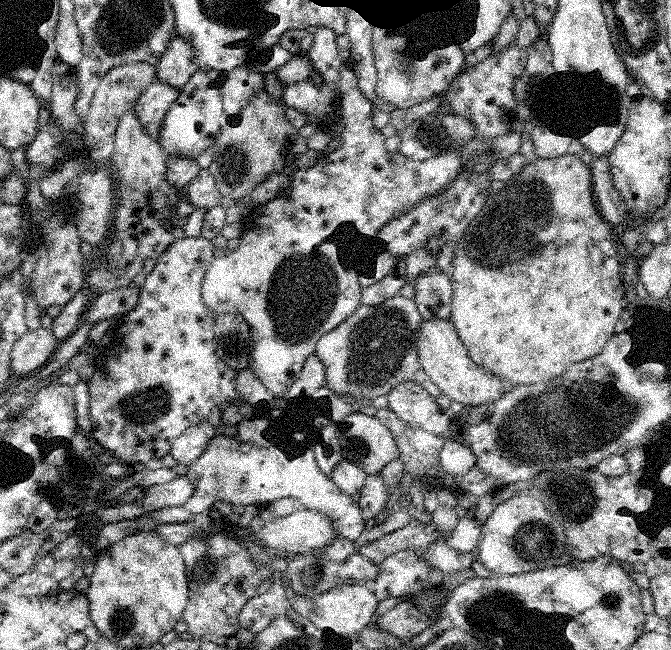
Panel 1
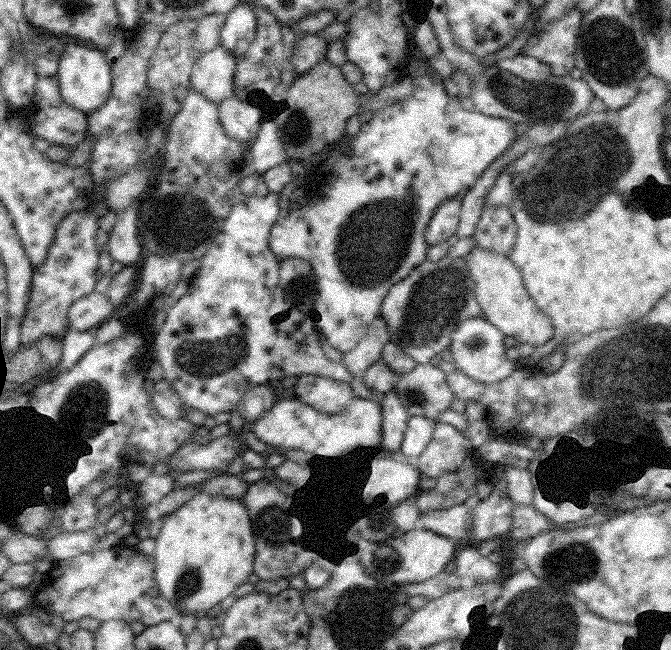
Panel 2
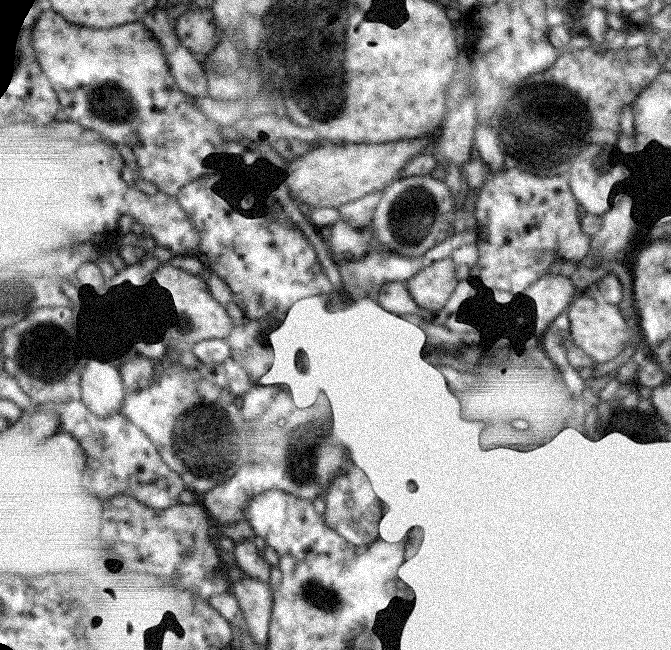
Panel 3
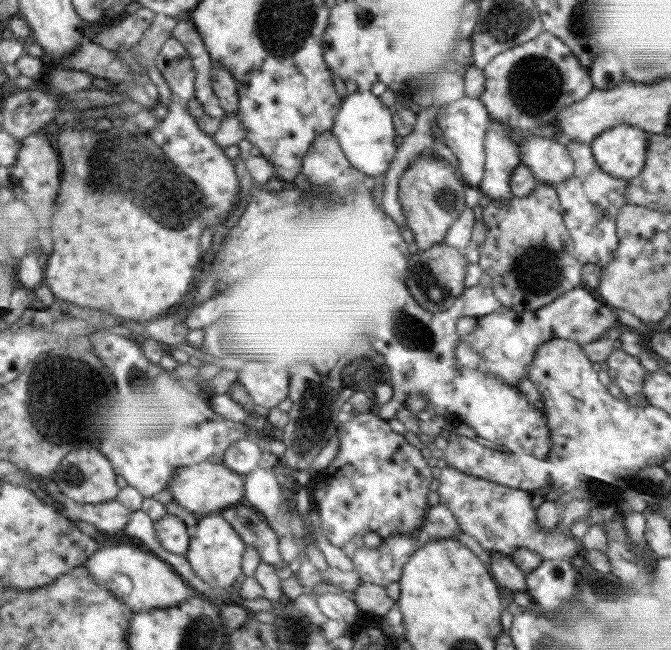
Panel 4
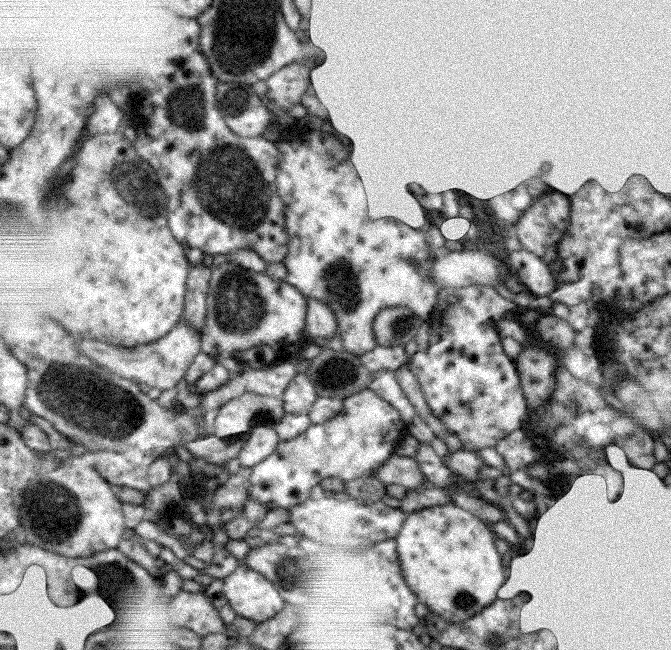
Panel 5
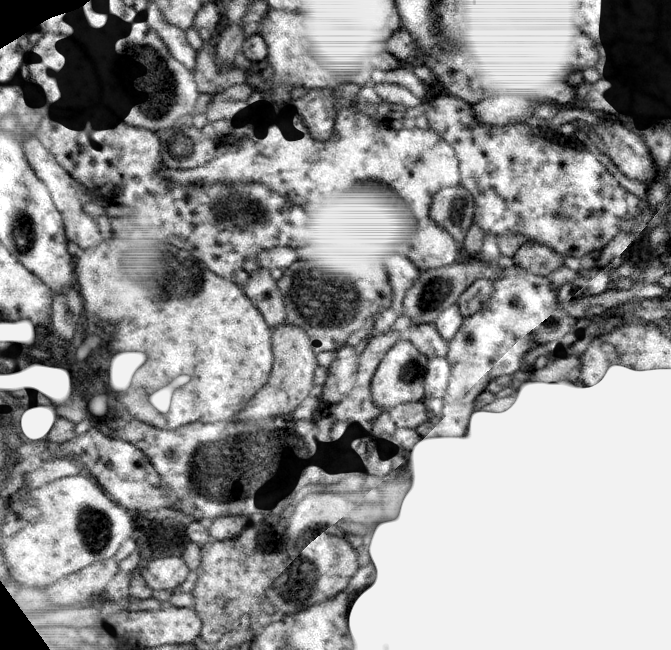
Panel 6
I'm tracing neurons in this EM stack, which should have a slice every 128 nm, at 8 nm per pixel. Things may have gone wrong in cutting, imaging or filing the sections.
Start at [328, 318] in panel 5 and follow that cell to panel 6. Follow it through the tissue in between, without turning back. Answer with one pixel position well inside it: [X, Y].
[401, 274]

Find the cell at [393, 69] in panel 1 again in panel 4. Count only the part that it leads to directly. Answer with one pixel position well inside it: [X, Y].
[263, 21]

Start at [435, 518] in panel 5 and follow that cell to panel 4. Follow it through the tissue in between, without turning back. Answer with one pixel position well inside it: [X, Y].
[450, 608]

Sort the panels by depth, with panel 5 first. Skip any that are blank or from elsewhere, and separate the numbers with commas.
5, 6, 1, 2, 3, 4

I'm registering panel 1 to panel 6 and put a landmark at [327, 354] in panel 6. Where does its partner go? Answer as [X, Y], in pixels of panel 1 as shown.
[418, 387]

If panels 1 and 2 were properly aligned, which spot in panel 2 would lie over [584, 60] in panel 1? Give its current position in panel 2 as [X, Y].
[647, 10]

